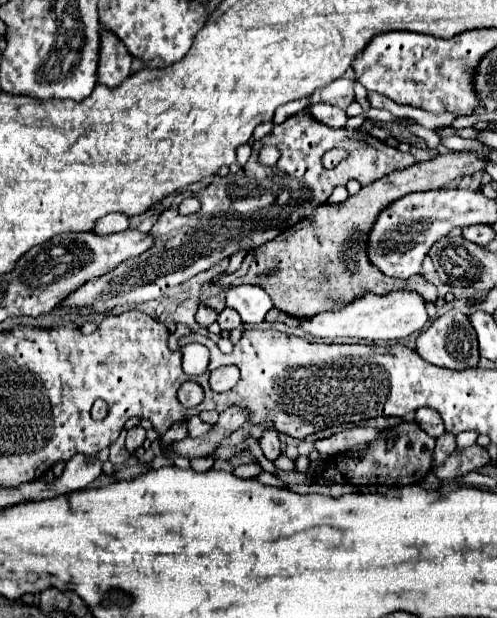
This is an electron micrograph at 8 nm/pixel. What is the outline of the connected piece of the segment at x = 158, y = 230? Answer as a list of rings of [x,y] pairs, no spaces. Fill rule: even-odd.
[[[304,109],[286,119],[282,125],[274,125],[274,129],[264,139],[254,141],[248,163],[236,173],[230,171],[226,177],[214,175],[210,185],[196,193],[182,191],[182,195],[160,213],[158,221],[150,229],[154,245],[146,253],[122,261],[122,265],[110,273],[88,281],[78,291],[74,291],[64,301],[64,305],[108,311],[116,305],[136,305],[158,299],[174,285],[180,285],[198,275],[198,271],[206,271],[238,251],[254,251],[266,241],[272,241],[278,233],[286,231],[300,219],[306,219],[318,205],[326,203],[336,185],[346,185],[350,179],[368,185],[370,181],[376,181],[394,169],[404,169],[414,161],[416,159],[410,153],[388,147],[386,143],[362,131],[328,127],[316,121]],[[266,143],[280,151],[280,159],[272,167],[262,165],[258,159],[258,153]],[[330,149],[348,151],[348,157],[342,159],[334,169],[326,169],[322,165],[322,155]],[[188,195],[200,199],[202,209],[192,215],[180,215],[178,203]]]

